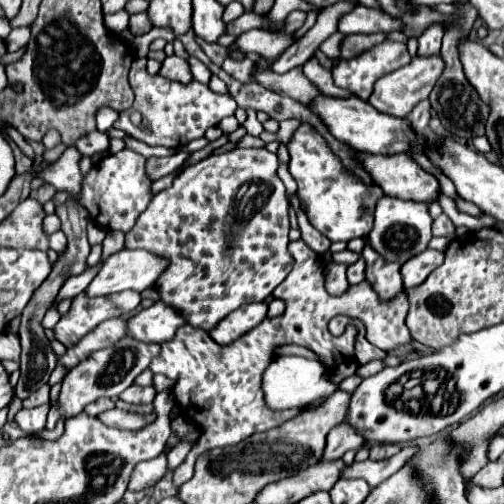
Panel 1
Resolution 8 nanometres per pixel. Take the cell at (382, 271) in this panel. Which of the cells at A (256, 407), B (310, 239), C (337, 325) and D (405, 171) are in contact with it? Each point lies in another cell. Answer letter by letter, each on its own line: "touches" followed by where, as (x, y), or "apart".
A: touches (379, 295)
B: apart
C: apart
D: apart

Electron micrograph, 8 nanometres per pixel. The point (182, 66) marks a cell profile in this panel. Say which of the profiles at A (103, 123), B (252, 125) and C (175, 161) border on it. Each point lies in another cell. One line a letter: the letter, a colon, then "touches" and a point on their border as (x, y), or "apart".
A: apart
B: apart
C: apart

